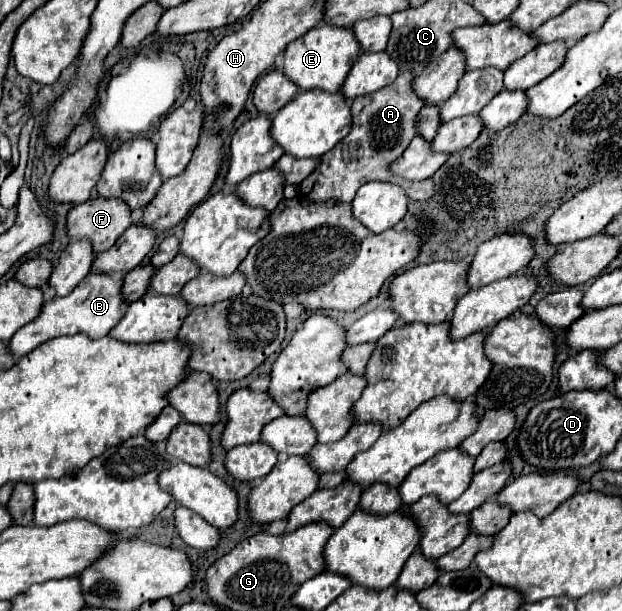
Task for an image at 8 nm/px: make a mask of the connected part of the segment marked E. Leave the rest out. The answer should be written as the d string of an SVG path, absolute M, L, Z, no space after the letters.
M319 24L287 46L283 72L289 76L289 80L301 86L301 90L321 88L327 92L337 92L341 90L351 66L359 58L359 52L361 52L361 46L353 34L353 28Z

